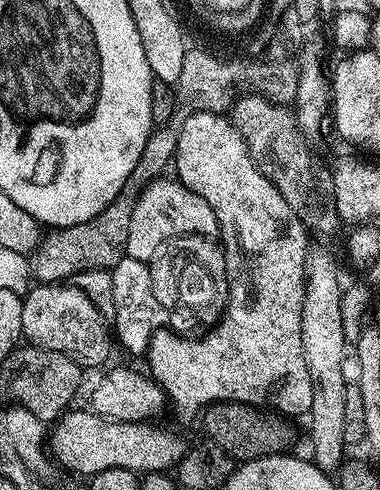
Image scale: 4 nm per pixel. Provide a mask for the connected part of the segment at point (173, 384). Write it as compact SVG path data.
M201 111L189 115L178 134L172 167L178 170L175 171L177 178L185 187L212 205L212 213L218 222L217 234L222 235L220 246L226 256L226 280L230 292L226 308L215 322L219 323L207 335L199 339L185 339L174 331L160 329L152 336L144 356L150 378L162 386L167 400L178 407L184 406L186 399L190 403L199 399L202 405L213 405L219 401L250 404L253 399L263 399L267 408L279 413L294 416L301 411L302 414L309 412L312 377L308 377L308 365L304 365L304 345L300 333L308 250L305 224L280 197L276 186L253 164L245 141L225 114Z

